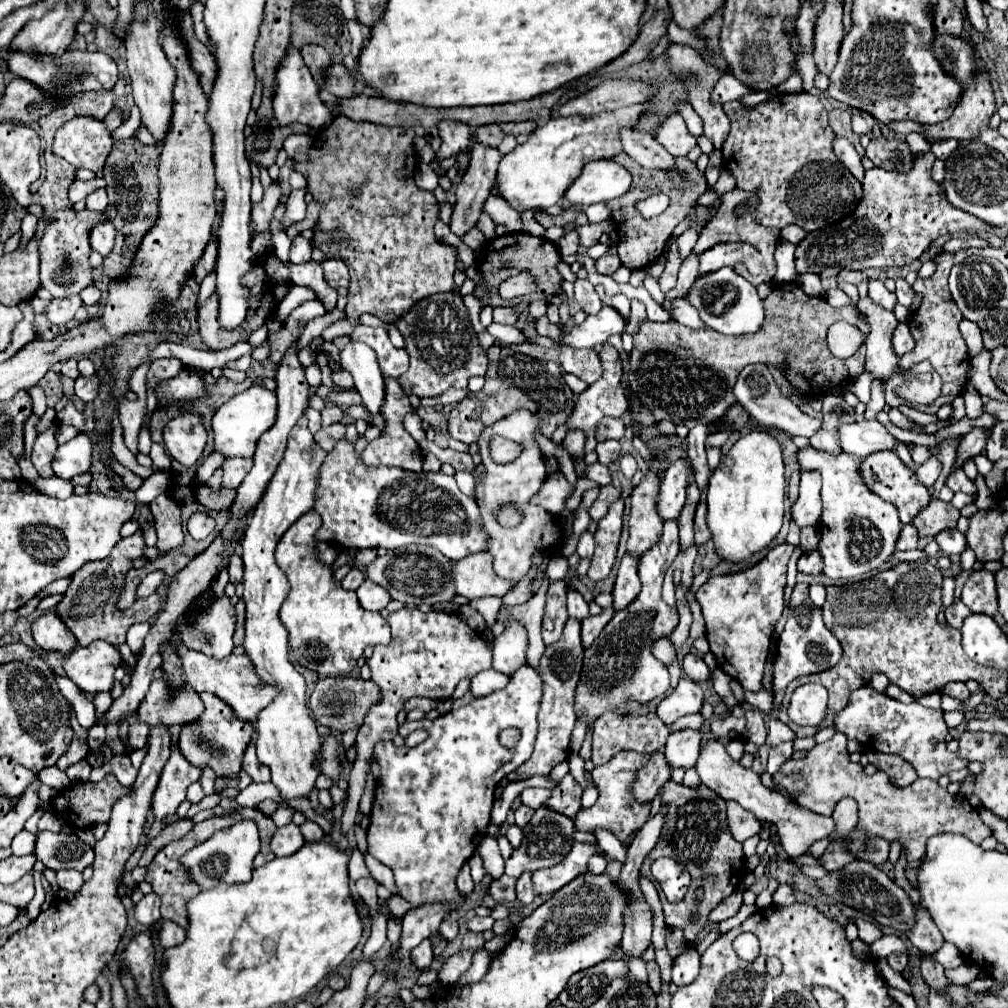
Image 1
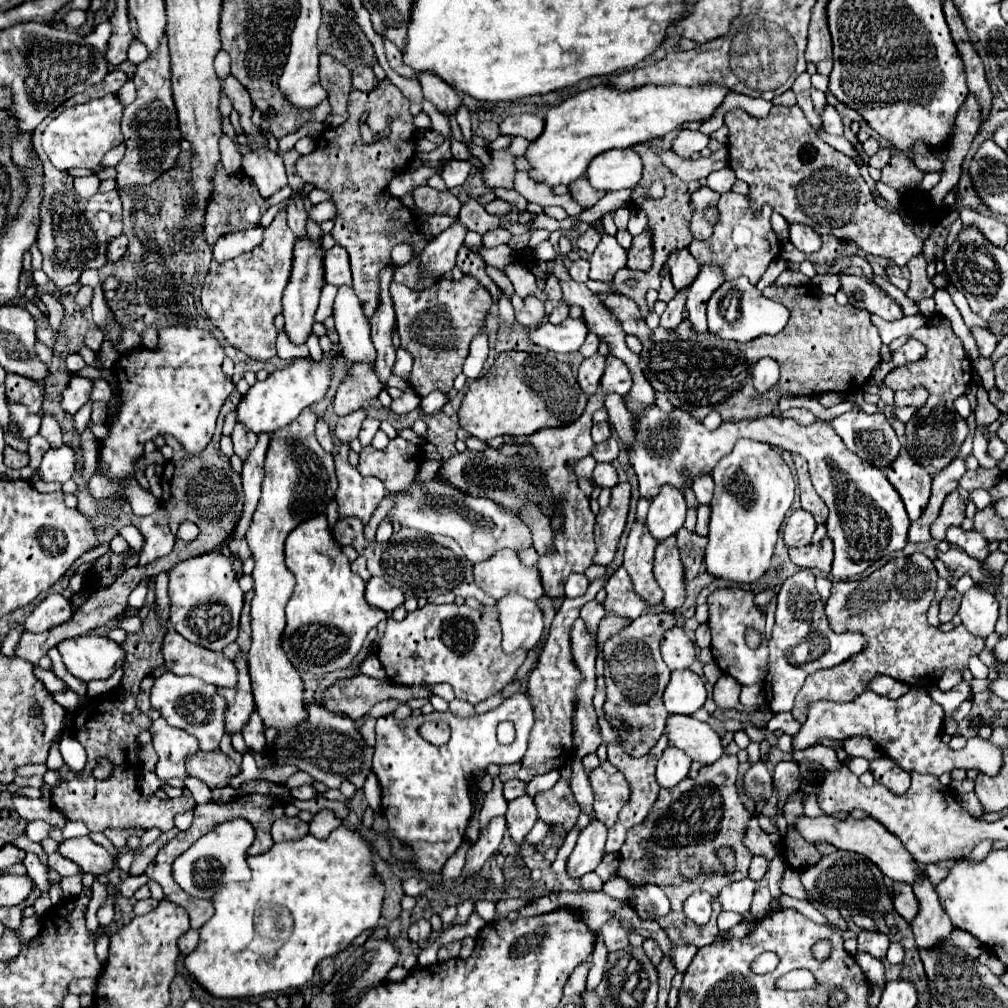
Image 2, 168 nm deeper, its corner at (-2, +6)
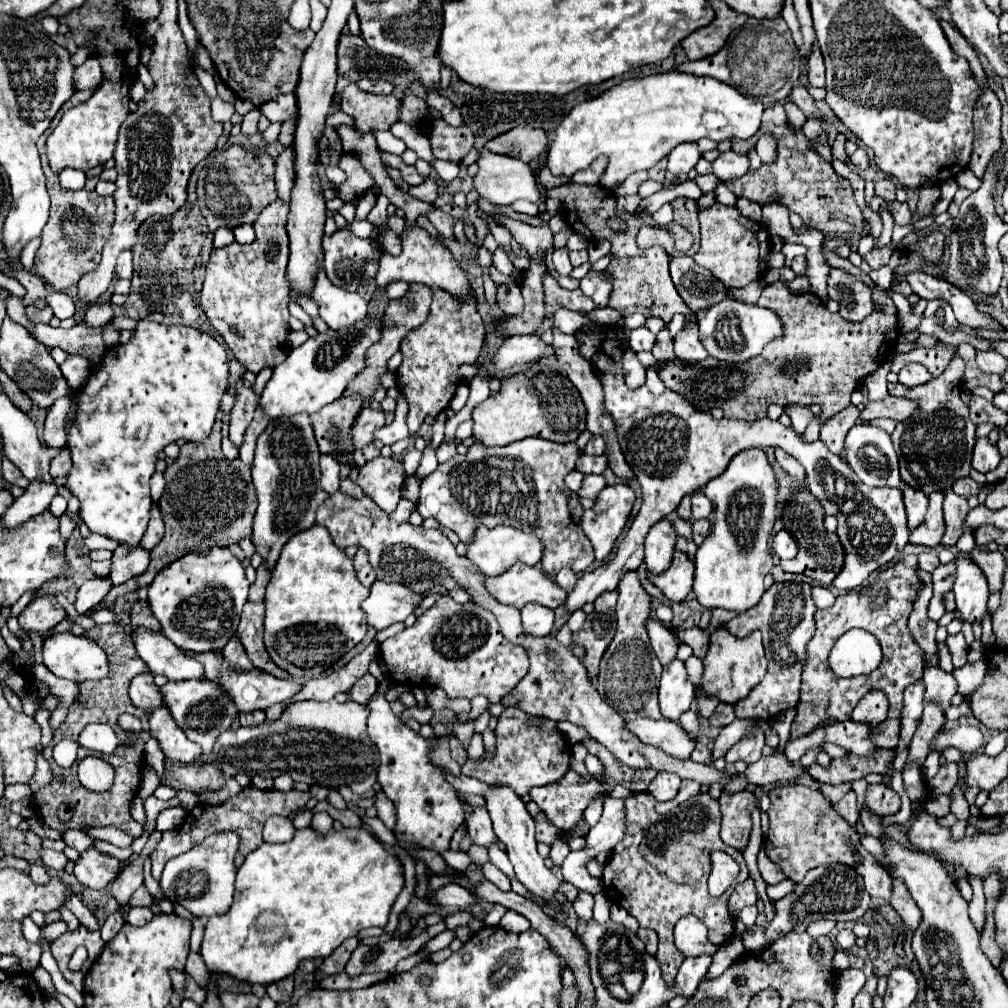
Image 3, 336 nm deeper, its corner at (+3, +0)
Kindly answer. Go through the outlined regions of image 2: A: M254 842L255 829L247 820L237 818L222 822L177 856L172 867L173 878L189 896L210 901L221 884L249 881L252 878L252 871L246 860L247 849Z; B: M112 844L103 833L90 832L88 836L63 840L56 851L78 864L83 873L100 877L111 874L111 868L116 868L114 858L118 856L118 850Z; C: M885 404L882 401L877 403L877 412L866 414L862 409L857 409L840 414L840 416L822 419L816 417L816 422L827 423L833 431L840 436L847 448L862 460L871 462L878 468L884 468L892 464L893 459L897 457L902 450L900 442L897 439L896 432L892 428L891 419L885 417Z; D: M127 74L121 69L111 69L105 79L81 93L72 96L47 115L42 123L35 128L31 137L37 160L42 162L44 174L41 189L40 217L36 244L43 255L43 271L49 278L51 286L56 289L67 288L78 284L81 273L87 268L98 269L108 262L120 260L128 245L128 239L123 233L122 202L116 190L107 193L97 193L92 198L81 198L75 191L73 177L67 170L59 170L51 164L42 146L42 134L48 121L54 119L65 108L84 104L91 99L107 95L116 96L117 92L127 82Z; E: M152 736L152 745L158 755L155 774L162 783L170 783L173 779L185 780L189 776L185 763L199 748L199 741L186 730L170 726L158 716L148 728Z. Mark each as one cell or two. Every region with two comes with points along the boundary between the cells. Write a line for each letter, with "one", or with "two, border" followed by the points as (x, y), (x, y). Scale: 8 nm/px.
A: one
B: two, border (88, 837), (100, 844), (113, 858)
C: one
D: two, border (121, 234), (114, 236), (105, 245), (105, 256), (108, 261)
E: one

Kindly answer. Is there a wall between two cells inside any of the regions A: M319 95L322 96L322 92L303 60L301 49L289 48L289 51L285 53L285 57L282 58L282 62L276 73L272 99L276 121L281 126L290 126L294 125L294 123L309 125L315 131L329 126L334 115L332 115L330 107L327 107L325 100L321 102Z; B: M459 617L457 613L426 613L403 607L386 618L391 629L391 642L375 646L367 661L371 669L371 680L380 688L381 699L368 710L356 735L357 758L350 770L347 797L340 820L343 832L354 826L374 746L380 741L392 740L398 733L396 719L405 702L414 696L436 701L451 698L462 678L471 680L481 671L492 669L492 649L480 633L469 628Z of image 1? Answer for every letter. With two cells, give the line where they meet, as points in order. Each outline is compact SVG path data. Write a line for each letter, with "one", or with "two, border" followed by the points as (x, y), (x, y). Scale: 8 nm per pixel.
A: one
B: one

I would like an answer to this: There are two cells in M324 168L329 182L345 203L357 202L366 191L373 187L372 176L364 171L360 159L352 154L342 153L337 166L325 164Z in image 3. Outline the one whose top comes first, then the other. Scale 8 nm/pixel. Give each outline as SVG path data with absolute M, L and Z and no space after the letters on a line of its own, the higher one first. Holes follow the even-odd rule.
M342 153L337 166L346 173L347 178L340 186L334 186L334 189L345 203L357 202L366 191L373 187L372 176L364 171L364 167L360 164L360 159L357 156Z
M325 164L325 172L326 172L326 176L329 180L329 182L335 186L338 187L341 184L343 184L343 182L345 182L347 176L345 175L346 173L343 172L343 170L341 170L340 167L338 166L329 166Z

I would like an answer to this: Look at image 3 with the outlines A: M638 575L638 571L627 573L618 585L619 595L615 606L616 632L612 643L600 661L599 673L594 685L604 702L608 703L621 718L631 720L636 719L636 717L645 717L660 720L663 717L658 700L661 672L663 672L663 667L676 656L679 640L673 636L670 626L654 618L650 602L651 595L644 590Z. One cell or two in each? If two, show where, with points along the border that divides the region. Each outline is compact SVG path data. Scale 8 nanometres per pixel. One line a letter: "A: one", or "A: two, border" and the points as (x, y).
A: two, border (652, 616), (644, 623), (644, 628), (653, 652), (662, 667)

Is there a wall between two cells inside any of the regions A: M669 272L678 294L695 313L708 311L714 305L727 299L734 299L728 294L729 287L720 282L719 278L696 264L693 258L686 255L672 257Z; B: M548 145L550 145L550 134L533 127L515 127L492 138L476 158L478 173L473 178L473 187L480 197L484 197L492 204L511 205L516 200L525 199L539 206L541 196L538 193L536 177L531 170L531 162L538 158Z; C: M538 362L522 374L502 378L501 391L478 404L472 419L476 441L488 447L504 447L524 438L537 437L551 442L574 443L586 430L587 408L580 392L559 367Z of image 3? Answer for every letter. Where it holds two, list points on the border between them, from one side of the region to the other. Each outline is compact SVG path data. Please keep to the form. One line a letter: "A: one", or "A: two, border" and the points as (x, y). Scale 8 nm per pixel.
A: one
B: two, border (484, 147), (493, 153), (518, 157), (522, 161), (530, 163)
C: one

